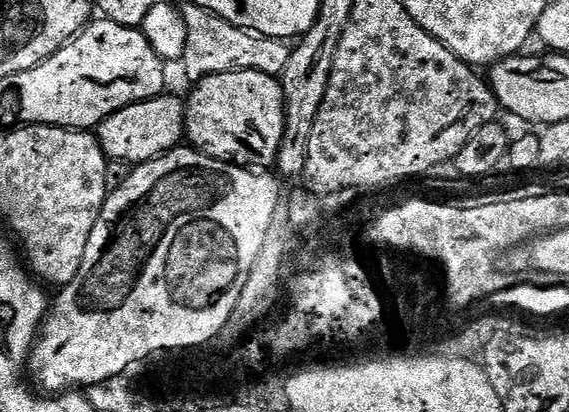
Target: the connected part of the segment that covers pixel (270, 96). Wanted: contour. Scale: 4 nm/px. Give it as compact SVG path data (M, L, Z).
M230 71L207 75L192 87L191 96L185 99L185 139L190 146L248 169L267 169L278 160L287 124L287 102L276 76Z

